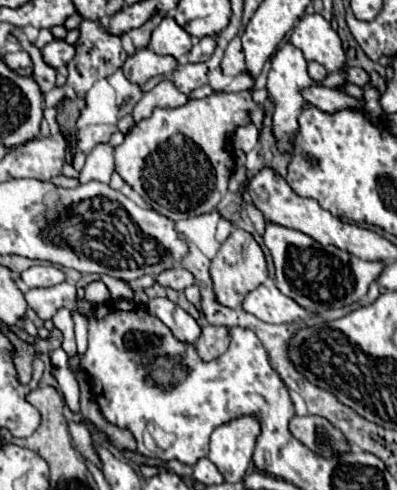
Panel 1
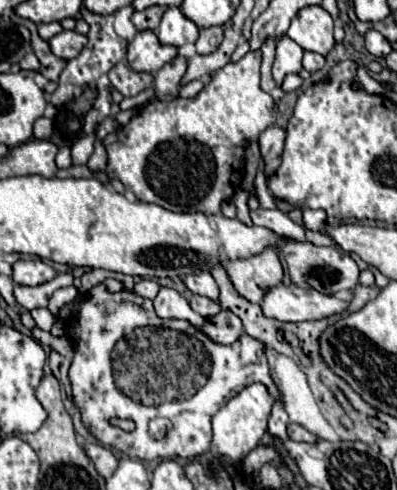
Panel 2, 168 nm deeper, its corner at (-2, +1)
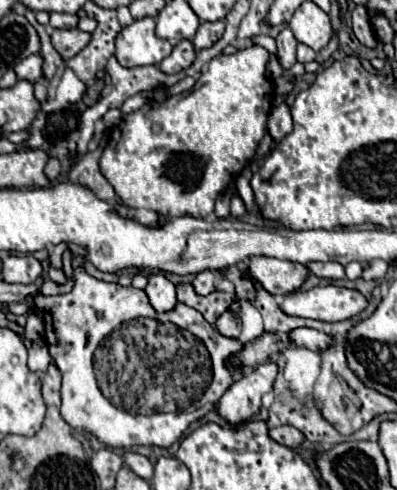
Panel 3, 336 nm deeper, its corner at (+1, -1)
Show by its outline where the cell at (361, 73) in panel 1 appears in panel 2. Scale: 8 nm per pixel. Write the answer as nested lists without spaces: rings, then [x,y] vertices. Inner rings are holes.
[[[321,6],[301,8],[291,20],[287,36],[293,38],[303,50],[327,56],[335,46],[333,18]]]

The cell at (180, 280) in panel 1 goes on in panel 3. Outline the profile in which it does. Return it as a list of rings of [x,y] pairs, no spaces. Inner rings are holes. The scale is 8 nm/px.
[[[204,270],[204,272],[196,274],[192,286],[200,296],[208,296],[210,292],[214,292],[214,272],[212,270]]]

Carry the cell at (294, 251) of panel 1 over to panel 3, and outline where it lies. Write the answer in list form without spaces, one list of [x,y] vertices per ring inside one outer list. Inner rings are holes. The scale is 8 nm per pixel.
[[[308,262],[306,266],[308,266],[308,270],[310,270],[312,274],[316,274],[318,278],[340,280],[340,278],[346,276],[342,264],[338,264],[338,262]]]

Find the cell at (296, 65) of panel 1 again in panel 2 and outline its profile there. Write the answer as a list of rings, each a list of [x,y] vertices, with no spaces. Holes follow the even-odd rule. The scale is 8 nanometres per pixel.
[[[281,36],[277,40],[277,56],[273,62],[273,80],[277,88],[281,88],[283,78],[287,74],[301,72],[303,68],[301,60],[303,60],[303,48],[297,42],[293,42],[289,36]]]

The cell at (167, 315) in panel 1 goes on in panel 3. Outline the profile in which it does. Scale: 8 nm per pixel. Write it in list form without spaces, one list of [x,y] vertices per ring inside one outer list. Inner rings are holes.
[[[150,274],[146,296],[156,312],[168,312],[172,306],[176,306],[176,286],[164,276],[164,274]]]

